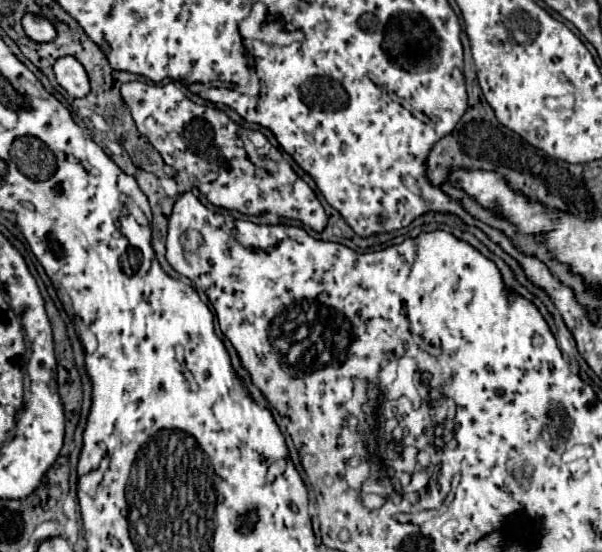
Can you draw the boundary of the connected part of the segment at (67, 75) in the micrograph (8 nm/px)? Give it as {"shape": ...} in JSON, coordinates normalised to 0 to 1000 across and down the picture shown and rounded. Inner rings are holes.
{"shape":[[[105,101],[91,112],[91,141],[121,178],[141,178],[148,170],[145,130],[121,101]]]}

